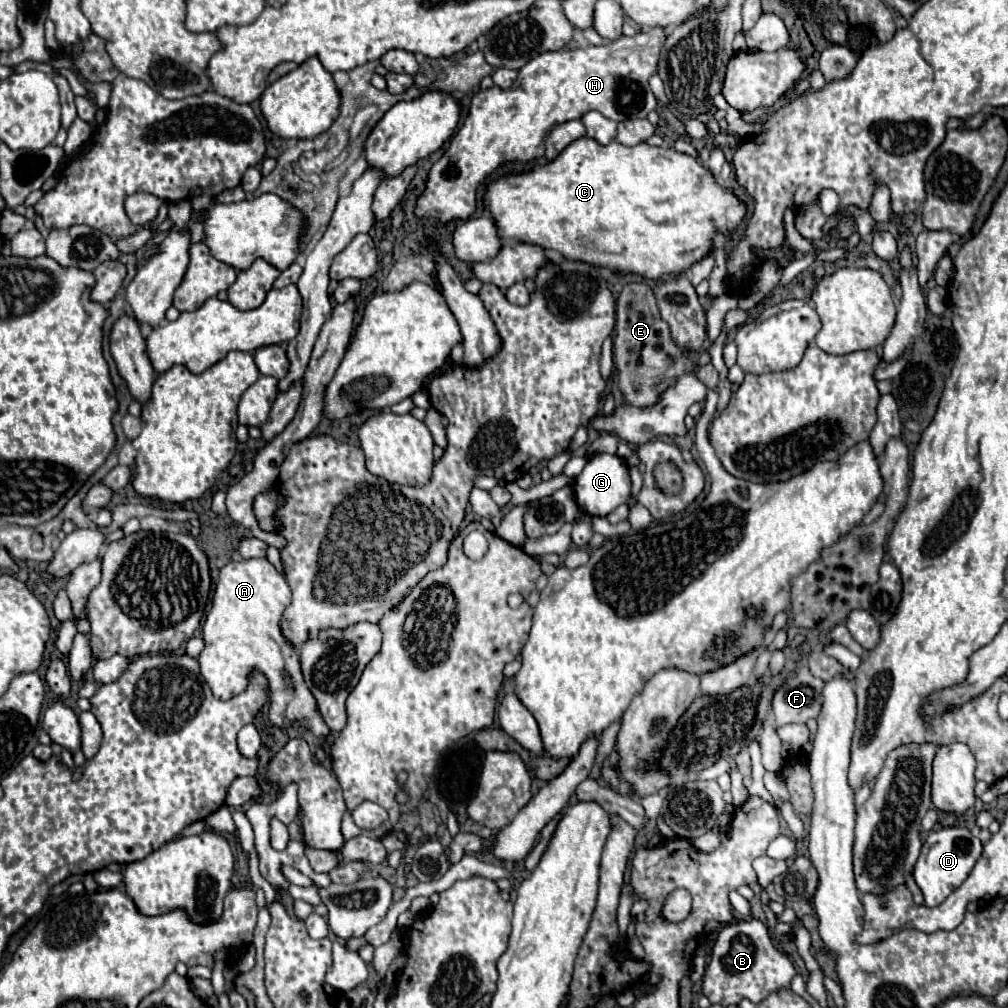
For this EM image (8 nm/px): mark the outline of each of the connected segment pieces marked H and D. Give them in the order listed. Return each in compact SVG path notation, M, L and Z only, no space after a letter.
M652 28L634 38L622 36L604 46L544 52L518 70L518 78L510 88L494 86L480 90L472 98L470 112L448 150L430 168L426 188L416 200L416 218L436 218L440 222L468 220L476 212L480 184L502 164L542 158L544 140L558 124L580 120L590 110L598 110L614 122L644 118L656 110L648 78L656 72L664 38L664 28Z
M968 828L932 830L928 834L928 838L924 840L920 858L912 870L916 884L924 894L924 906L932 908L932 906L938 906L940 902L944 902L950 896L950 892L968 878L968 874L972 872L972 868L980 860L980 856L982 856L982 842L976 836L972 836L972 832Z

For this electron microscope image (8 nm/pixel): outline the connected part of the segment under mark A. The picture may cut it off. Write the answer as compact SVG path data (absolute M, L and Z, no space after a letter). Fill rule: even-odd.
M266 558L228 562L220 570L212 608L208 610L202 626L206 648L198 658L200 672L218 700L230 700L246 690L250 674L258 670L268 680L268 720L272 726L304 726L318 738L328 736L330 728L318 712L314 694L304 682L298 650L280 630L282 612L288 604L290 588L286 578L276 572Z

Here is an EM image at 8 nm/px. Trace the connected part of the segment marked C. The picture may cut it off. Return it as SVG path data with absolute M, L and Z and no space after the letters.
M586 136L572 142L556 160L532 172L504 176L492 182L486 190L484 204L492 212L502 238L552 248L568 260L604 266L620 274L638 274L648 280L660 280L666 274L684 274L692 264L712 252L718 230L724 234L734 232L746 214L746 204L728 188L720 186L714 174L688 154L680 154L674 148L656 148L646 142L636 146L624 146L620 142L600 146Z

